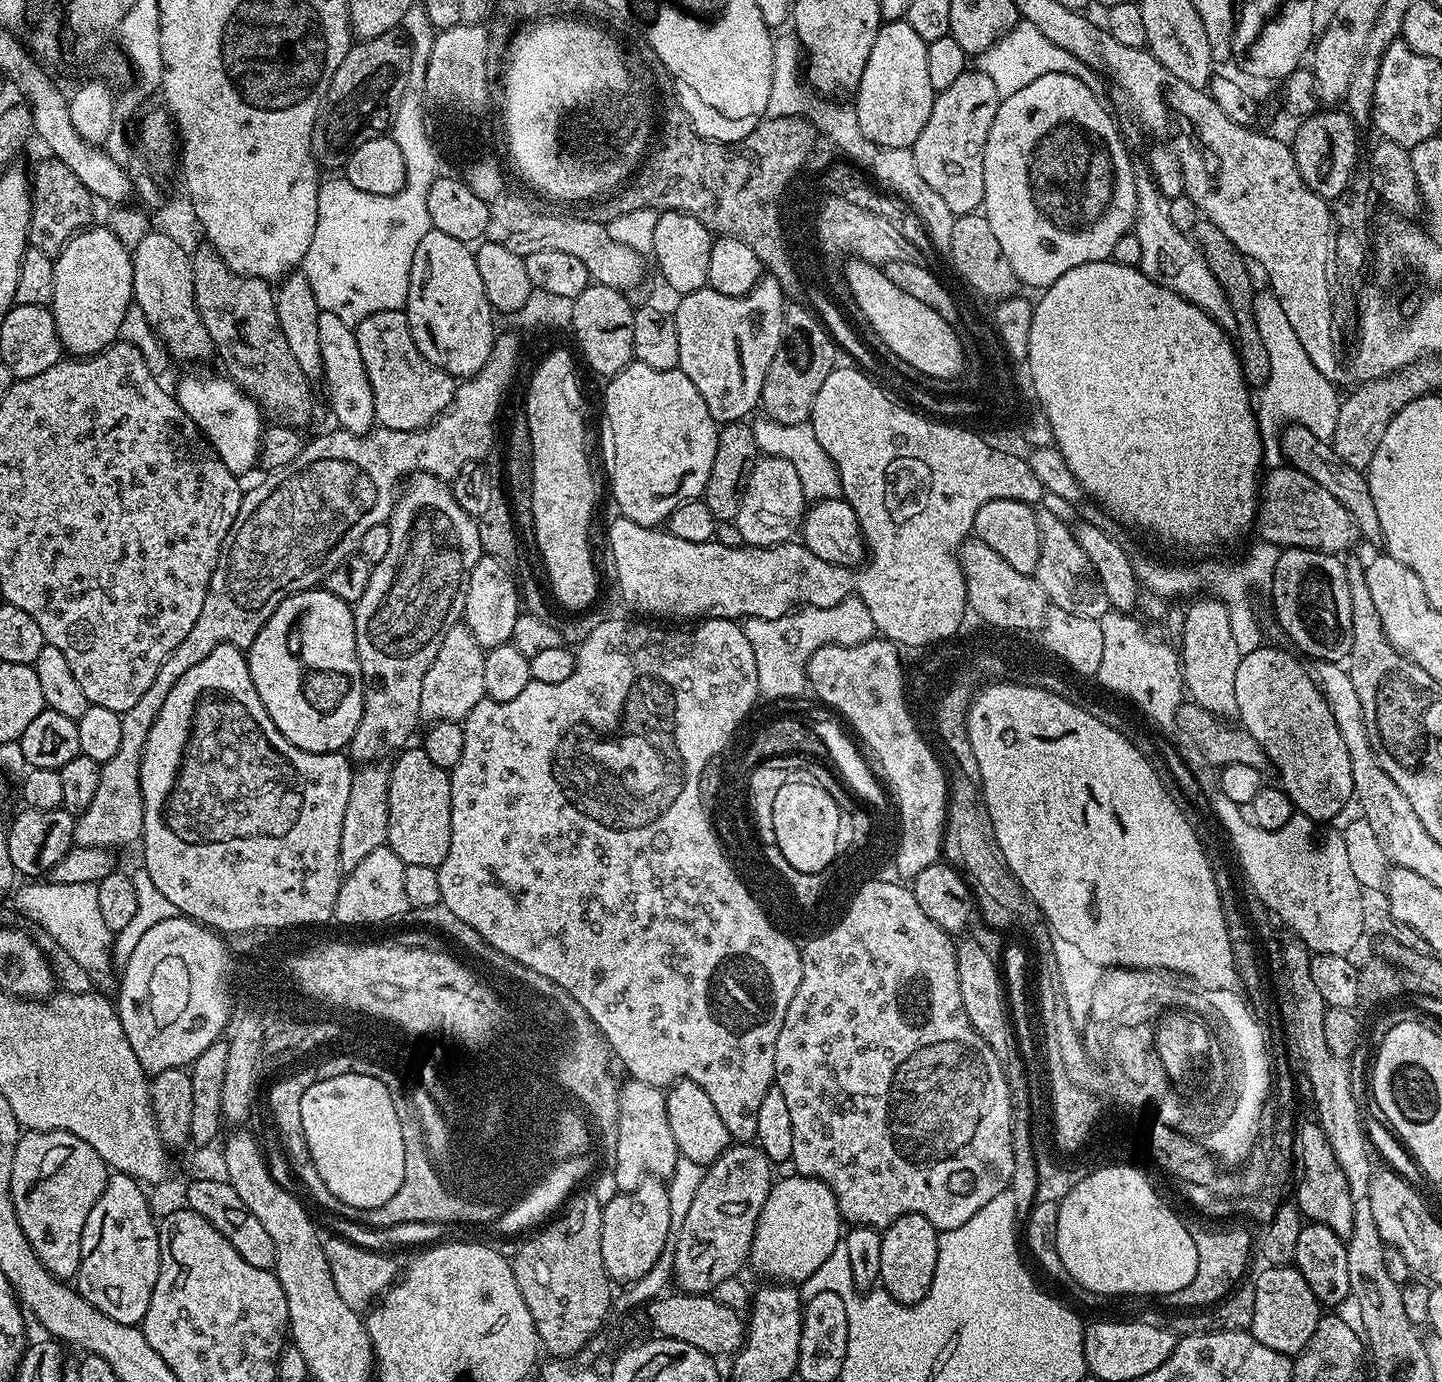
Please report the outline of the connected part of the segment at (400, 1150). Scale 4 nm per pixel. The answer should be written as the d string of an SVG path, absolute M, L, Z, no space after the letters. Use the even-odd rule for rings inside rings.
M352 1071L314 1082L314 1086L302 1094L300 1102L306 1145L322 1182L326 1182L326 1190L348 1206L358 1208L373 1208L390 1202L390 1198L398 1194L398 1186L402 1186L402 1174L406 1174L406 1146L398 1122L400 1112L390 1098L387 1083L381 1077Z

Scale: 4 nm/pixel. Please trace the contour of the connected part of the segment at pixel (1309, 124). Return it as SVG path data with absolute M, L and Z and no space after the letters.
M1320 110L1315 116L1303 117L1299 124L1296 137L1290 140L1298 172L1306 186L1310 186L1323 200L1333 202L1346 190L1360 164L1358 125L1344 110Z

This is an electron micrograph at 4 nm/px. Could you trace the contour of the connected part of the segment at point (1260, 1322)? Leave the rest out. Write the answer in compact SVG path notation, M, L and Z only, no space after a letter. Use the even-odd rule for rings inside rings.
M1268 1266L1265 1269L1254 1280L1254 1322L1250 1331L1262 1346L1270 1346L1270 1350L1278 1350L1292 1358L1310 1342L1310 1334L1314 1334L1322 1315L1322 1306L1314 1298L1310 1286L1306 1286L1306 1278L1302 1278L1294 1266Z

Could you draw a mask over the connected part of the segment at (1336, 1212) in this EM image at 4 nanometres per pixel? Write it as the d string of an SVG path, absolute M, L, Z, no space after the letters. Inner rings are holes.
M1301 1123L1296 1129L1296 1146L1294 1149L1294 1184L1296 1180L1296 1197L1294 1203L1300 1209L1305 1221L1325 1224L1341 1238L1352 1233L1354 1226L1354 1210L1348 1189L1346 1174L1342 1174L1342 1166L1338 1166L1338 1158L1334 1158L1334 1150L1330 1150L1330 1142L1326 1142L1326 1134L1319 1123Z

